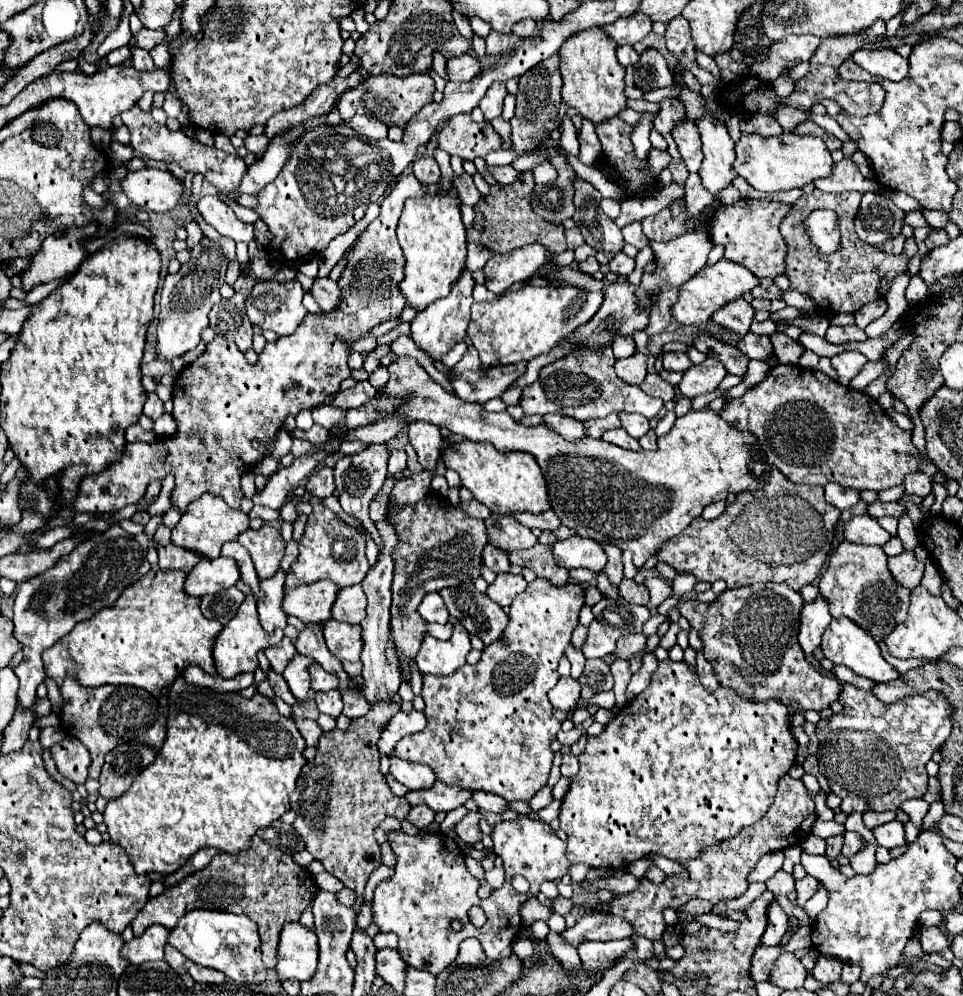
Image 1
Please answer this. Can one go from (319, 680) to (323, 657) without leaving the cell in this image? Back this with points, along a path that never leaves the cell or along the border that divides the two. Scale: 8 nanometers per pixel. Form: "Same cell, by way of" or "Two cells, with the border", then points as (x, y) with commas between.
Two cells, with the border (314, 661), (316, 663), (319, 663), (320, 667), (324, 668), (324, 671), (332, 672), (334, 673), (334, 675), (337, 675), (339, 677), (339, 689)

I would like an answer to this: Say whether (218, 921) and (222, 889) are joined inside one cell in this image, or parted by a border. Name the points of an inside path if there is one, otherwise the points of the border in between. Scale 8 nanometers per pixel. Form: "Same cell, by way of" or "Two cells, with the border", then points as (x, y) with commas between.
Two cells, with the border (170, 931), (183, 916), (187, 915), (187, 912), (198, 909), (220, 910), (248, 916), (258, 926), (262, 962), (266, 970), (268, 970)

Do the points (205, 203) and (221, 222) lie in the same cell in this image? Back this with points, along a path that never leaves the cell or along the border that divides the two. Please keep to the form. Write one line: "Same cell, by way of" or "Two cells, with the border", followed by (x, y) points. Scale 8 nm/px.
Same cell, by way of (211, 214)

